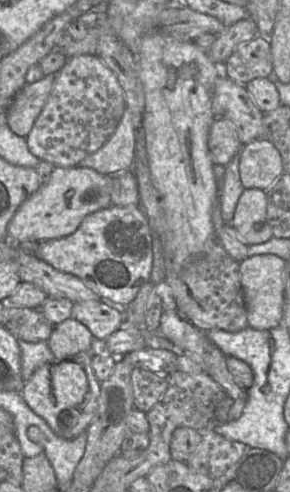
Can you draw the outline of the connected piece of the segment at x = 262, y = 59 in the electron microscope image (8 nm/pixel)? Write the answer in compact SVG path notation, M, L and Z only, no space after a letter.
M257 35L238 45L220 67L223 75L242 85L256 78L269 78L273 73L269 40Z

